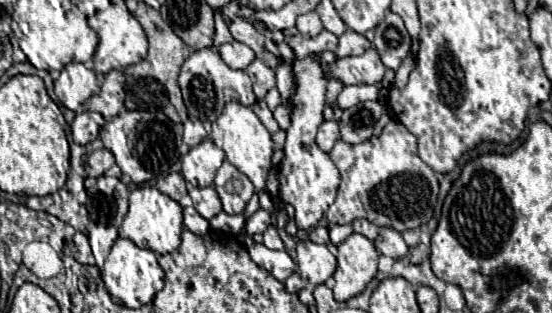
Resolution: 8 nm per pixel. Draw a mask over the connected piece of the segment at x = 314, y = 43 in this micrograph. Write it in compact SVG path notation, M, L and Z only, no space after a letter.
M323 30L315 38L305 38L301 34L289 36L289 46L295 50L295 62L293 62L293 74L295 74L295 94L291 96L291 126L287 130L285 140L285 158L279 166L279 196L283 202L295 206L295 222L301 230L311 230L319 224L323 218L329 202L335 200L337 188L339 188L339 170L331 162L329 154L319 150L315 144L317 128L323 124L323 108L325 104L325 88L327 78L323 74L319 52L337 50L337 36Z

